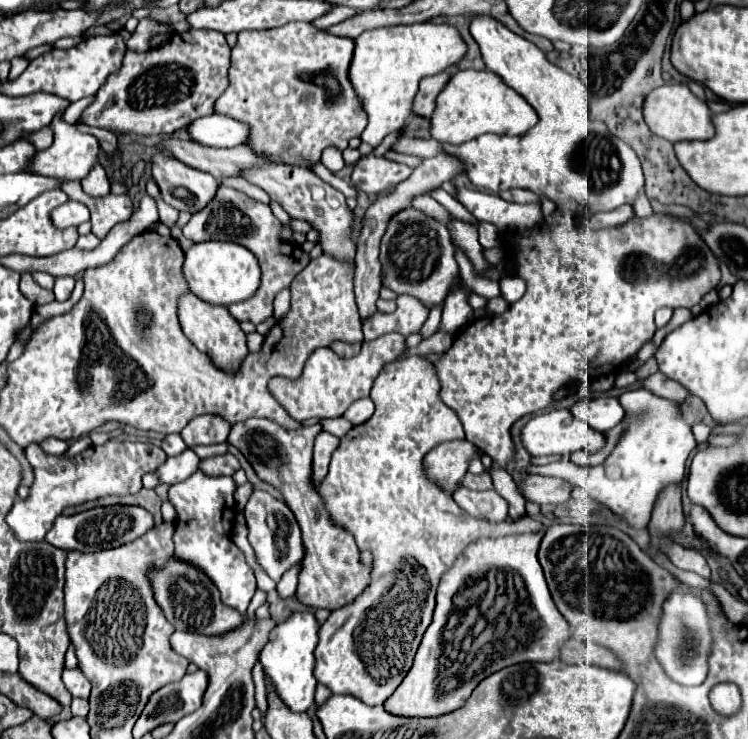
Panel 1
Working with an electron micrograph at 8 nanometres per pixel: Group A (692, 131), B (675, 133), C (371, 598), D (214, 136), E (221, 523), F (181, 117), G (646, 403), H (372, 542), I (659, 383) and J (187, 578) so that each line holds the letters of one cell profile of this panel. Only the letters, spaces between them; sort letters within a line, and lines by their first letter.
A B
C H
D
E
F
G
I
J

